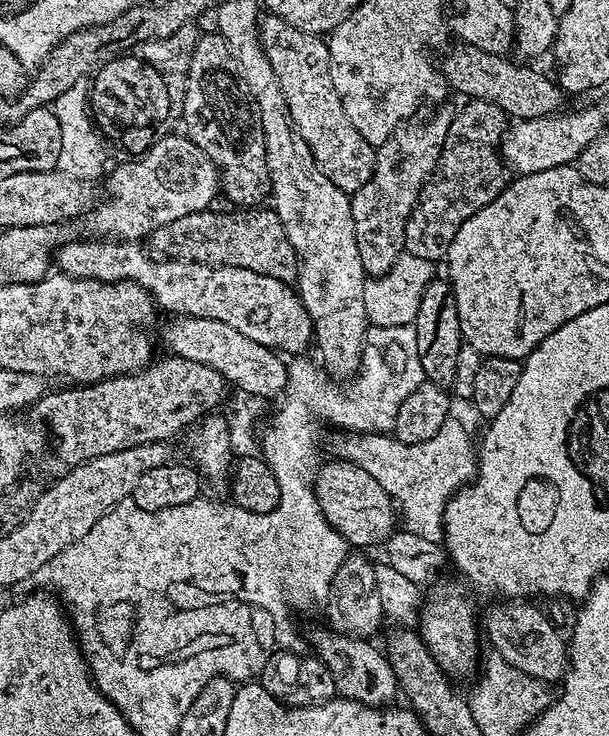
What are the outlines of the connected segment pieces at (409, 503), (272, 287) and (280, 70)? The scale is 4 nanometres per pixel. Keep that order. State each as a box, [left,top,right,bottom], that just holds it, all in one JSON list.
[[326,418,478,543],[54,238,312,356],[258,14,376,194]]

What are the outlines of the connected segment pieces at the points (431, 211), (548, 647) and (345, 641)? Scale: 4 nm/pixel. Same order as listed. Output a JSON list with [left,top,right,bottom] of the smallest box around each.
[[404,99,510,262],[482,598,568,682],[310,630,398,708]]

